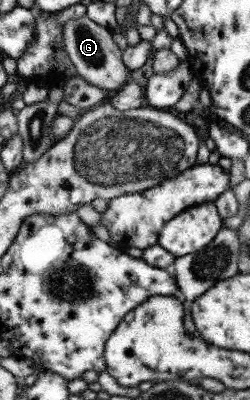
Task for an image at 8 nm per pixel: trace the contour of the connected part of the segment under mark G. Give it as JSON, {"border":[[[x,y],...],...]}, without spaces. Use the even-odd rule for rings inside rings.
{"border":[[[87,16],[67,20],[62,26],[62,48],[66,52],[75,73],[86,83],[95,86],[104,92],[119,90],[130,80],[130,72],[123,65],[121,50],[111,39],[110,30],[95,24]]]}

